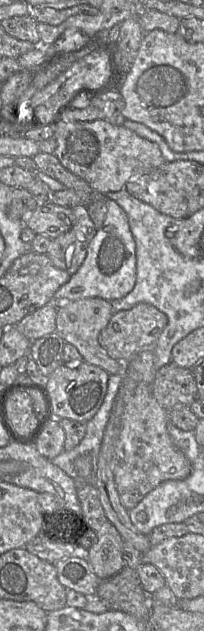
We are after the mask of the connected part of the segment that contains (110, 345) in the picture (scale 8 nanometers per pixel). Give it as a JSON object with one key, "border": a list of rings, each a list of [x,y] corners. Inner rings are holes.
{"border":[[[139,303],[125,311],[115,312],[100,333],[99,343],[114,360],[130,362],[142,351],[153,349],[168,323],[167,316],[151,304]]]}

